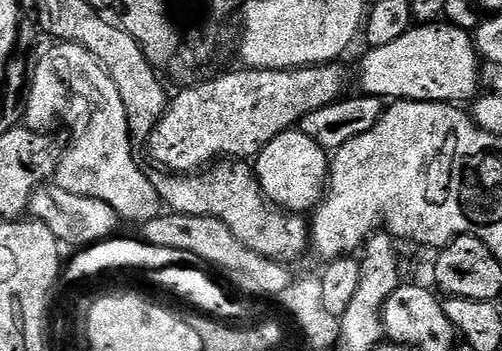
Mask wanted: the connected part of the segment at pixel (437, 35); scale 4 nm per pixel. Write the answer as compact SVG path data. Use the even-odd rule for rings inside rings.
M451 22L421 23L395 42L368 48L365 53L364 65L360 68L360 84L369 96L387 98L392 102L468 102L482 88L482 61L473 37Z

